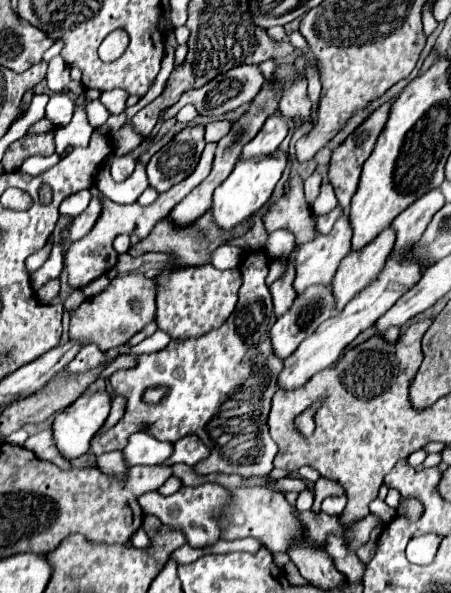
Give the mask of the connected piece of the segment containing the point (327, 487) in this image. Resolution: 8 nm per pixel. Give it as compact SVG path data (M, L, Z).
M320 478L316 482L316 486L314 486L314 506L312 506L311 510L320 510L320 502L326 496L332 496L332 494L342 494L344 496L346 492L344 492L344 488L338 482L328 480L328 478Z

